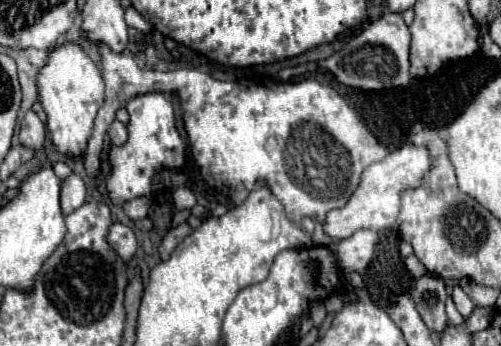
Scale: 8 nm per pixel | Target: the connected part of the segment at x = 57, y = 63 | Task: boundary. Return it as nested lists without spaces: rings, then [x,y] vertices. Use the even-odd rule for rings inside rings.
[[[63,44],[49,54],[47,64],[37,76],[39,96],[47,114],[47,132],[57,148],[65,156],[83,156],[93,132],[93,120],[103,106],[103,78],[95,62],[77,44]]]

